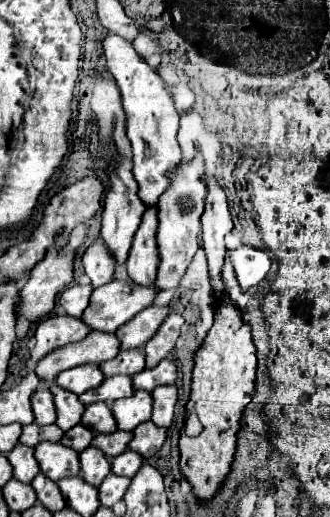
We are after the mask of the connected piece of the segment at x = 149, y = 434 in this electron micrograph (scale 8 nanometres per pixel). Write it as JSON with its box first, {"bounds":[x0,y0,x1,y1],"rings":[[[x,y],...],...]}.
{"bounds":[129,421,167,459],"rings":[[[145,421],[139,427],[135,427],[133,439],[129,443],[129,449],[137,451],[145,459],[149,459],[149,457],[153,457],[161,449],[165,437],[167,437],[167,429],[157,427],[153,421]]]}

